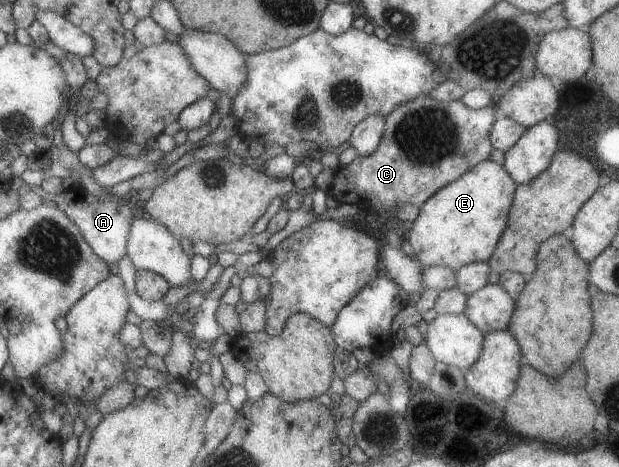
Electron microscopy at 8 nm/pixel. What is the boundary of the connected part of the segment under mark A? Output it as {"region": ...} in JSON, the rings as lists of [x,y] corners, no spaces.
{"region":[[[70,186],[62,192],[52,196],[55,204],[68,218],[76,223],[86,242],[92,247],[94,254],[116,267],[119,260],[127,256],[127,242],[131,233],[131,226],[135,219],[130,206],[122,204],[122,197],[111,193],[111,188],[99,197],[88,193],[82,186]]]}

